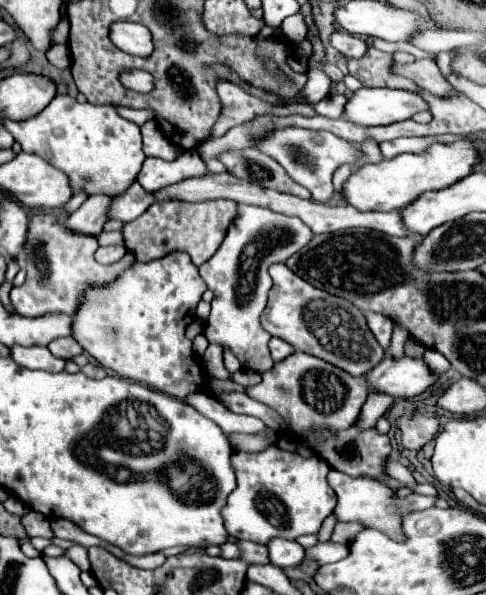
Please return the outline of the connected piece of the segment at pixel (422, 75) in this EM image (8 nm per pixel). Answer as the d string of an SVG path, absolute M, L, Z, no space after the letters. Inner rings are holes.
M421 59L421 61L405 63L405 65L393 61L393 71L397 75L403 75L403 77L411 79L413 83L417 83L421 87L421 91L429 91L435 97L445 97L445 95L455 93L455 89L451 89L451 85L441 75L441 71L435 65L435 61Z

